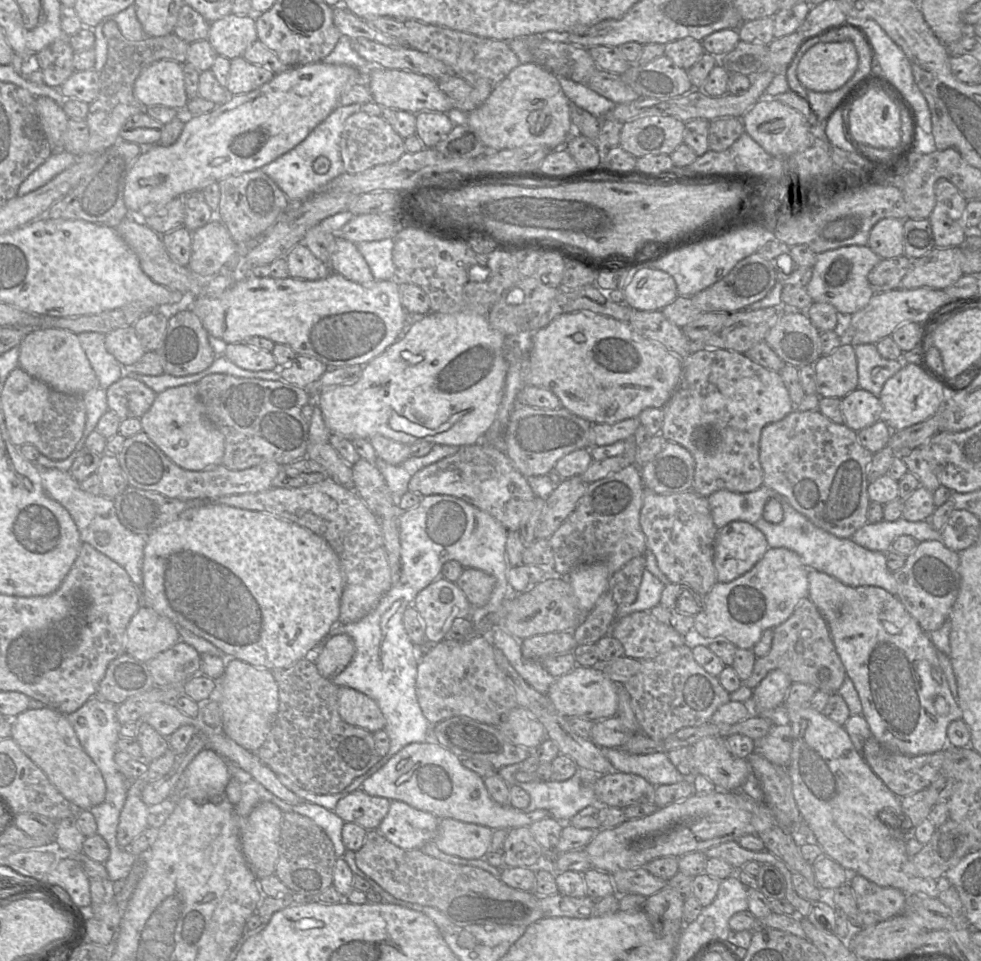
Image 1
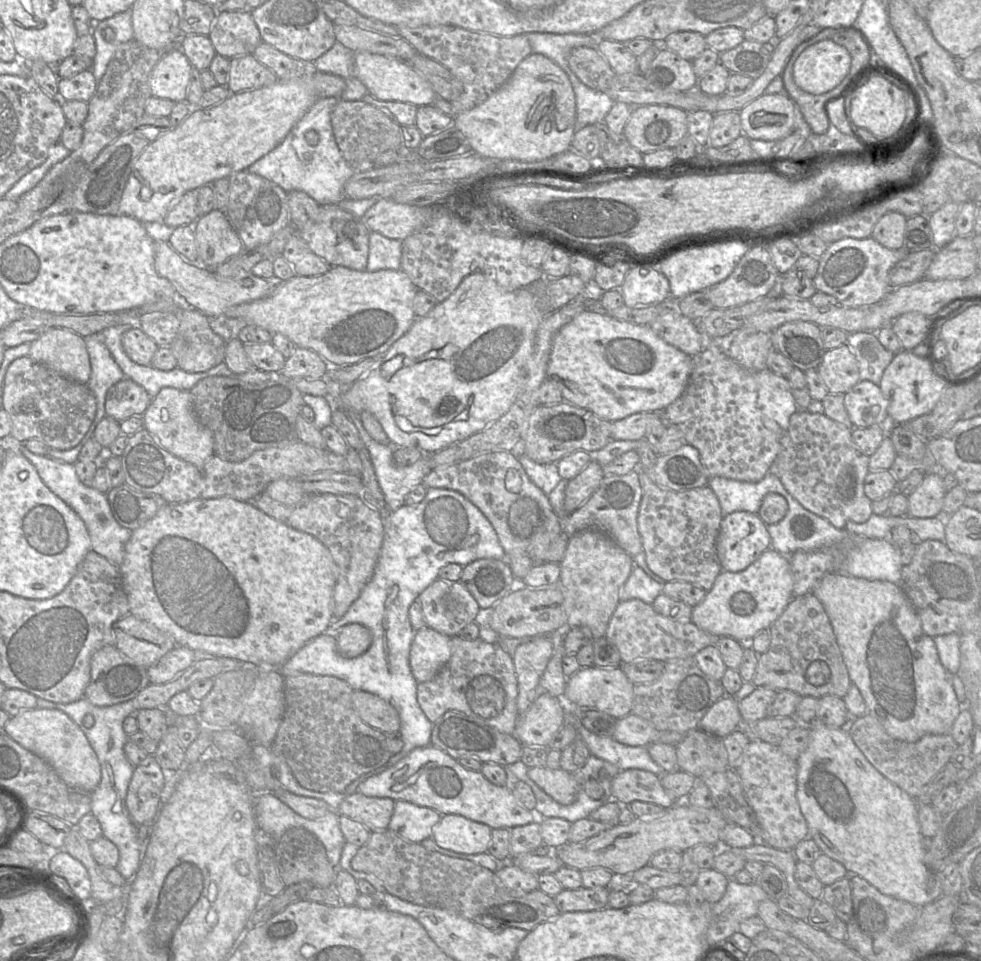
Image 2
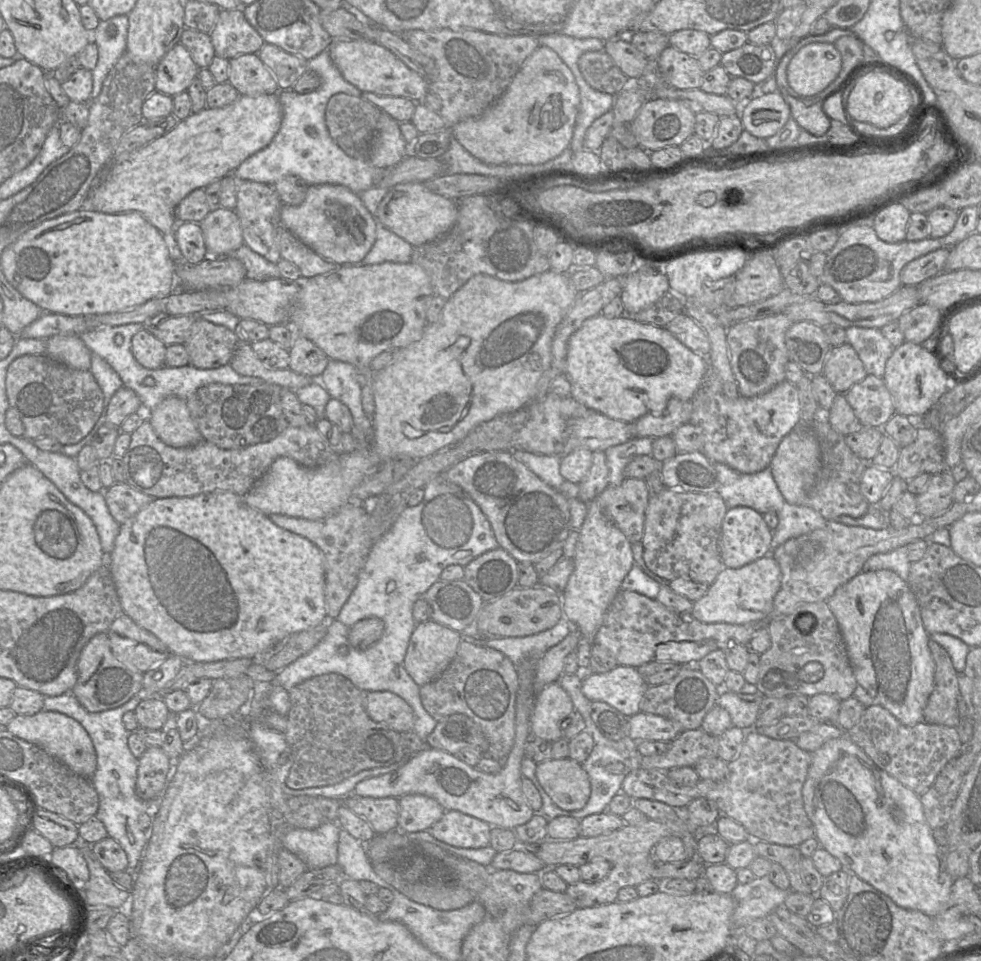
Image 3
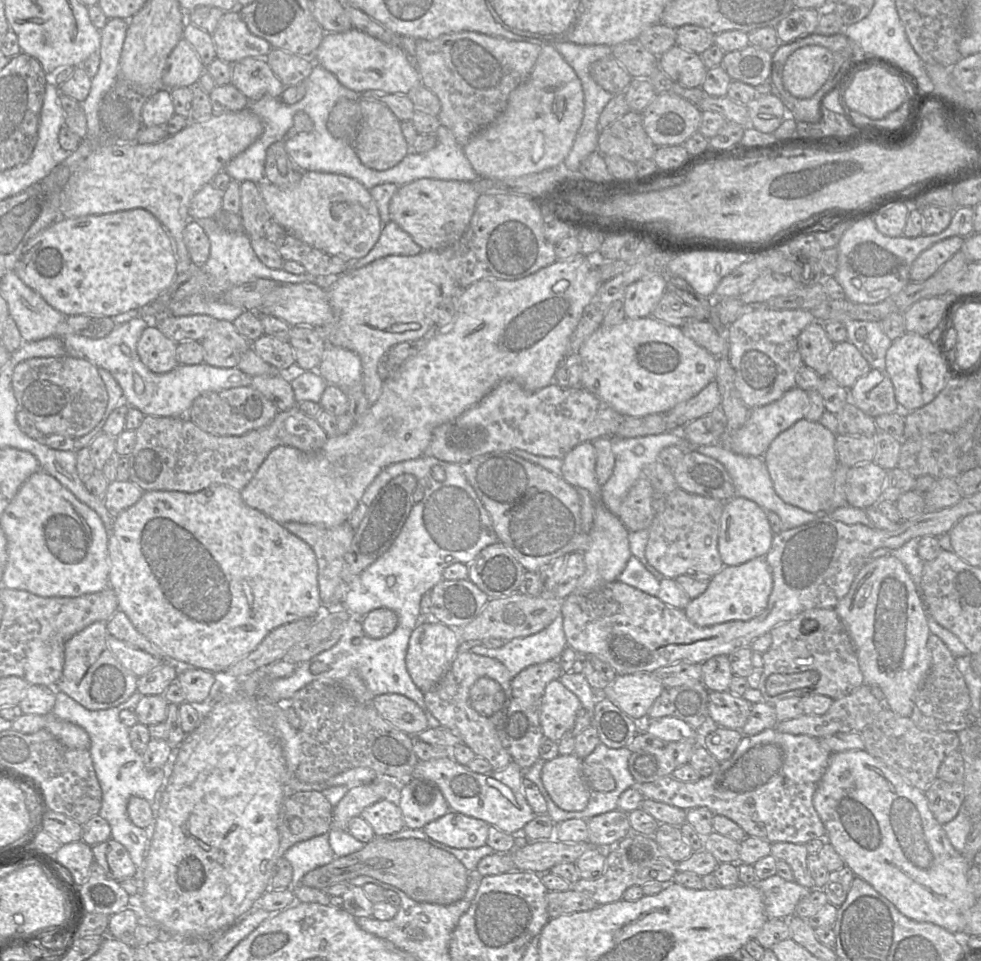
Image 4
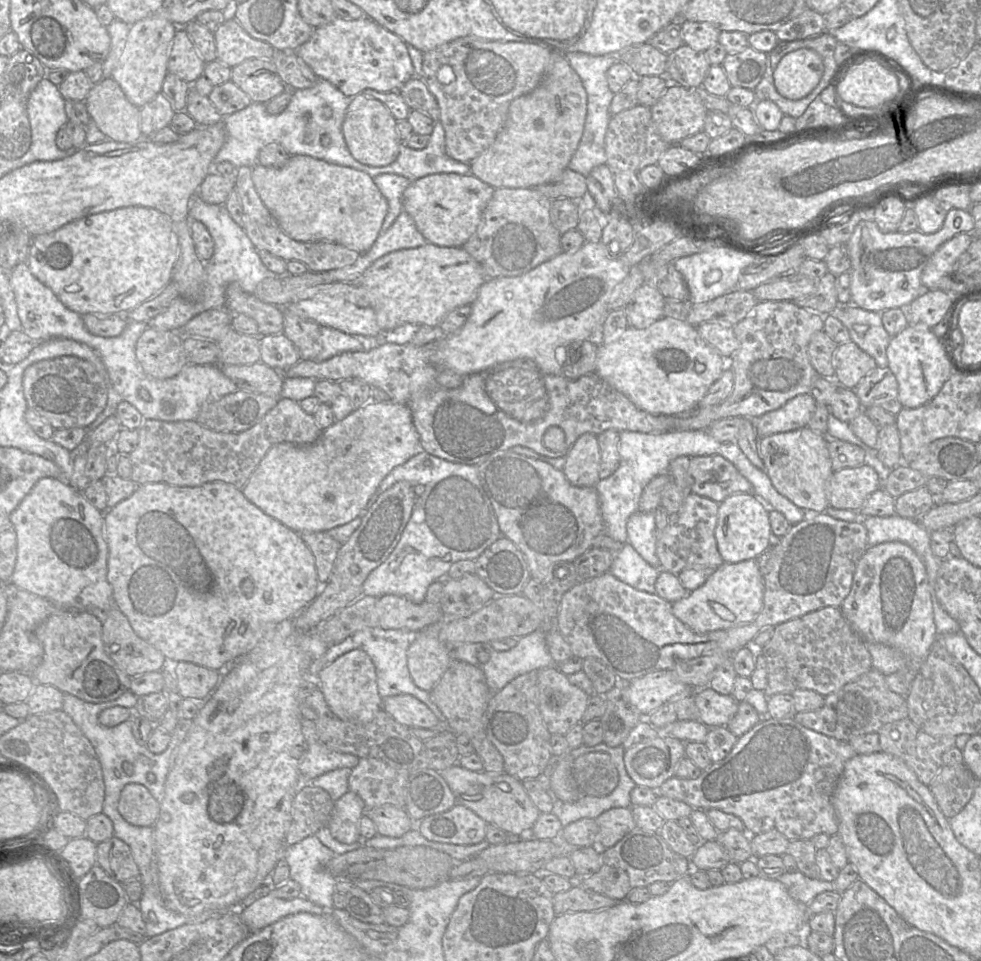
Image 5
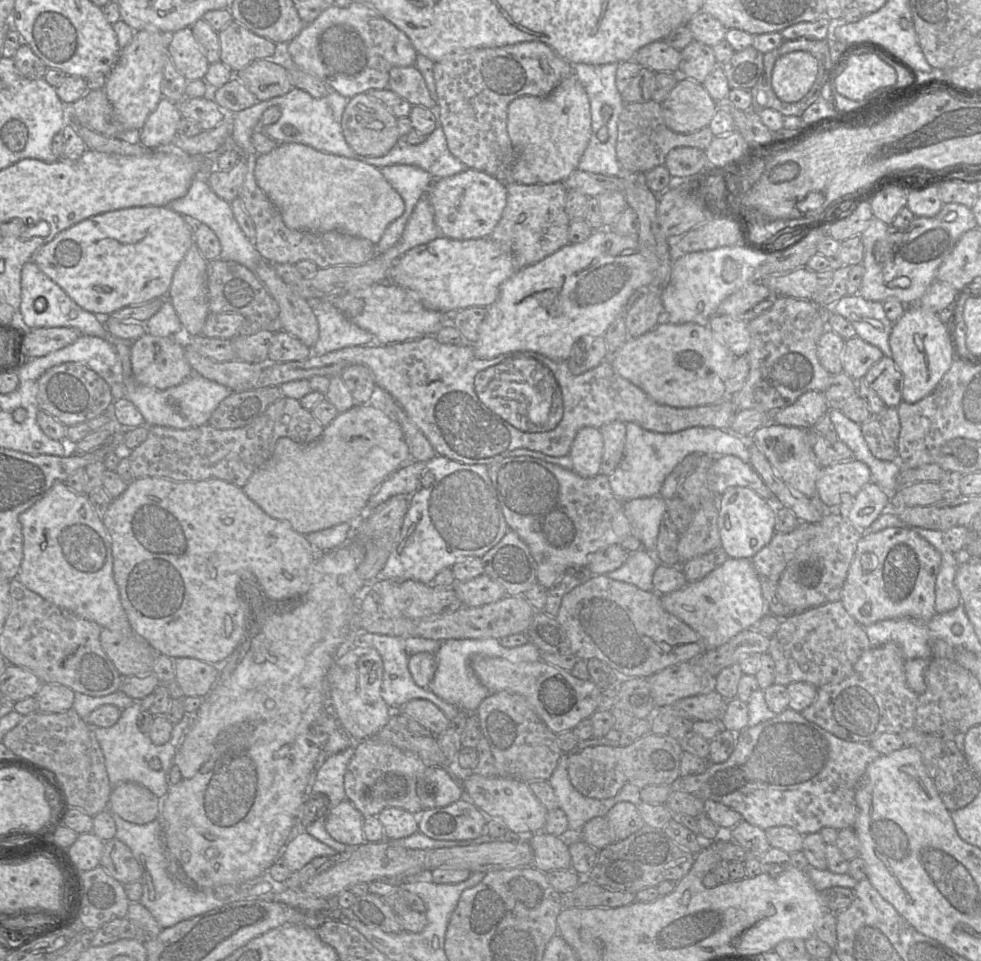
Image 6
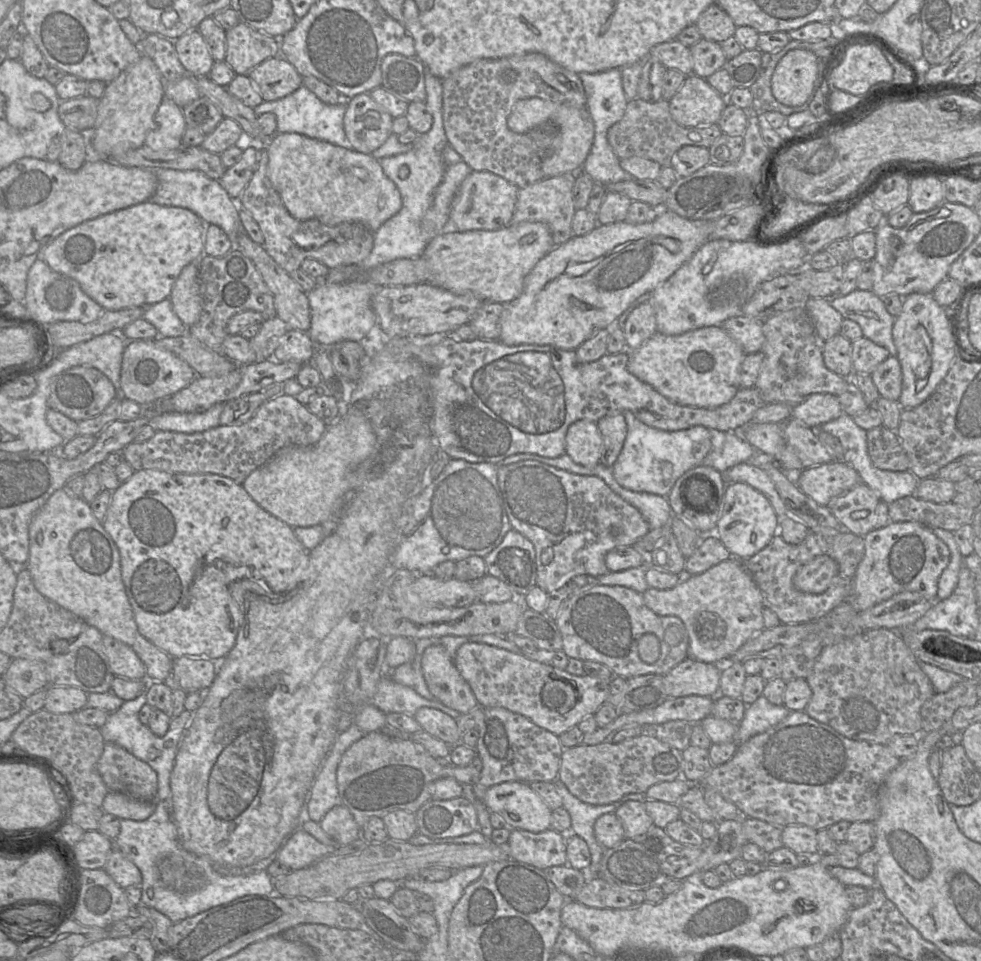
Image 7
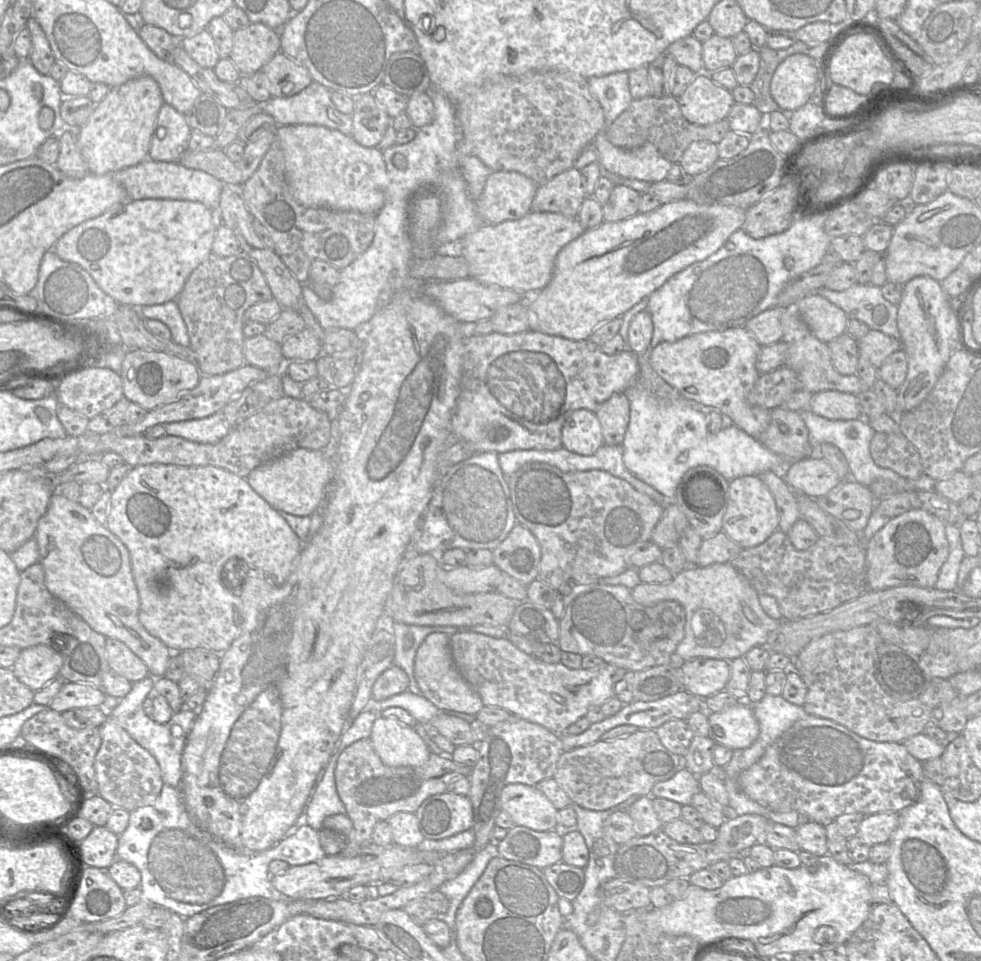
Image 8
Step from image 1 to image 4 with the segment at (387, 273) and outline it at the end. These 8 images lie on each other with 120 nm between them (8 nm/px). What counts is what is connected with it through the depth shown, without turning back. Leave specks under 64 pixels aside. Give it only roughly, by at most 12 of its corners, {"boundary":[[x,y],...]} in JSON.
{"boundary":[[397,223],[382,224],[371,251],[351,264],[360,269],[391,255],[414,256],[422,248]]}

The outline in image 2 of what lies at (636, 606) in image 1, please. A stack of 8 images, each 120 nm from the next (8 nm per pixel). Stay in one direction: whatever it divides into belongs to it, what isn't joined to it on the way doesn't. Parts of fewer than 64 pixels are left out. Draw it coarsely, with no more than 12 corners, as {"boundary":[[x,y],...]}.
{"boundary":[[634,565],[620,601],[636,598],[652,605],[663,585]]}

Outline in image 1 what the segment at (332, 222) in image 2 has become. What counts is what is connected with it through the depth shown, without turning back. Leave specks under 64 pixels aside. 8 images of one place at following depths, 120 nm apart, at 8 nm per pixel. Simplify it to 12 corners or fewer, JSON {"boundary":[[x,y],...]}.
{"boundary":[[340,236],[331,272],[358,284],[376,281],[357,244]]}

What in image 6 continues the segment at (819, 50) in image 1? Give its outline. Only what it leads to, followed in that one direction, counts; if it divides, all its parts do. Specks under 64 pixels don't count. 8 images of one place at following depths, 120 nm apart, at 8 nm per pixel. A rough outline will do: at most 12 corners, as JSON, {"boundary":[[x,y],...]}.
{"boundary":[[806,51],[780,56],[772,89],[783,102],[802,100],[818,74]]}

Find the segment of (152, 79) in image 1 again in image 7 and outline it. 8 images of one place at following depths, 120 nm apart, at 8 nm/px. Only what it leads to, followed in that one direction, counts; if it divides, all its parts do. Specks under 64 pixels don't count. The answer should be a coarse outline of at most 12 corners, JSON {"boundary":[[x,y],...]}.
{"boundary":[[198,30],[174,41],[192,77],[208,76],[214,59]]}

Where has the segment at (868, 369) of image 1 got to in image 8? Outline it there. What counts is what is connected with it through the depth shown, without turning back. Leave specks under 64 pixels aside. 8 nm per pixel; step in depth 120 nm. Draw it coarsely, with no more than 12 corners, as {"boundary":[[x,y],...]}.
{"boundary":[[881,287],[815,293],[849,319],[900,341],[898,306]]}

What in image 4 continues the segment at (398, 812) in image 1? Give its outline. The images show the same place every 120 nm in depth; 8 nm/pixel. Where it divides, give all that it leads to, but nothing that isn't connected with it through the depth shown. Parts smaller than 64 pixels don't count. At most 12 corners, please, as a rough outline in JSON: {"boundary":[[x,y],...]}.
{"boundary":[[429,779],[401,781],[395,793],[406,828],[423,829],[450,811]]}

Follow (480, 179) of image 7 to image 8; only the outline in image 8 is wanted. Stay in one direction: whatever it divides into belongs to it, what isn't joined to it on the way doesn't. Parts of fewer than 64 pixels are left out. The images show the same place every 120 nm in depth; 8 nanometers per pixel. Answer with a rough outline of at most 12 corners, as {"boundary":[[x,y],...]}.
{"boundary":[[491,173],[475,200],[483,224],[531,212],[538,185]]}

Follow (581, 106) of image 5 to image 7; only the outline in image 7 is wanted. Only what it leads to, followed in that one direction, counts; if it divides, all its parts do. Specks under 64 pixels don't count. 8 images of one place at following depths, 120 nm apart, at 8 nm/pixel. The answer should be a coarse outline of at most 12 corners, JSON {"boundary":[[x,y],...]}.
{"boundary":[[536,97],[514,104],[508,128],[557,130],[544,178],[580,171],[594,141],[587,107]]}

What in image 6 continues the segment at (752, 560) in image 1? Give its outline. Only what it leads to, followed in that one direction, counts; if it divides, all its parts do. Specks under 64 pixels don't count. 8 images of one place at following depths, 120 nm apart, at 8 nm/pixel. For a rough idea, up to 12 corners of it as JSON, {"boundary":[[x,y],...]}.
{"boundary":[[747,487],[718,498],[721,547],[752,557],[772,539],[776,507]]}

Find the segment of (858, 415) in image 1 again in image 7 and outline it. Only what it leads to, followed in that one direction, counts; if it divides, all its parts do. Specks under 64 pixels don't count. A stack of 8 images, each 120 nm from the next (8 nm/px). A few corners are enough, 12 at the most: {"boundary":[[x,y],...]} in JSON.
{"boundary":[[889,356],[871,373],[881,397],[897,401],[902,371]]}

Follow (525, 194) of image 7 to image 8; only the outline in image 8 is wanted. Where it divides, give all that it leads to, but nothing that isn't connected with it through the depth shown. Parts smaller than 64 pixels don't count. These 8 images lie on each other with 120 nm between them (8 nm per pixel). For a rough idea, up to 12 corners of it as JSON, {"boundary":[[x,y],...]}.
{"boundary":[[572,167],[538,185],[531,212],[575,218],[585,197]]}

